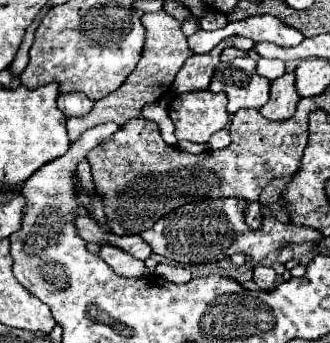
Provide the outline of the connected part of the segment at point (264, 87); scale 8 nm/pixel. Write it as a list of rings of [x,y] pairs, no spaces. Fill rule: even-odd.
[[[245,56],[245,58],[235,58],[231,62],[219,62],[219,66],[215,68],[215,74],[211,78],[209,90],[211,92],[225,92],[227,98],[229,98],[227,112],[235,114],[241,108],[261,108],[261,106],[265,106],[267,100],[269,100],[269,84],[271,82],[267,78],[263,78],[255,72],[255,60]]]

